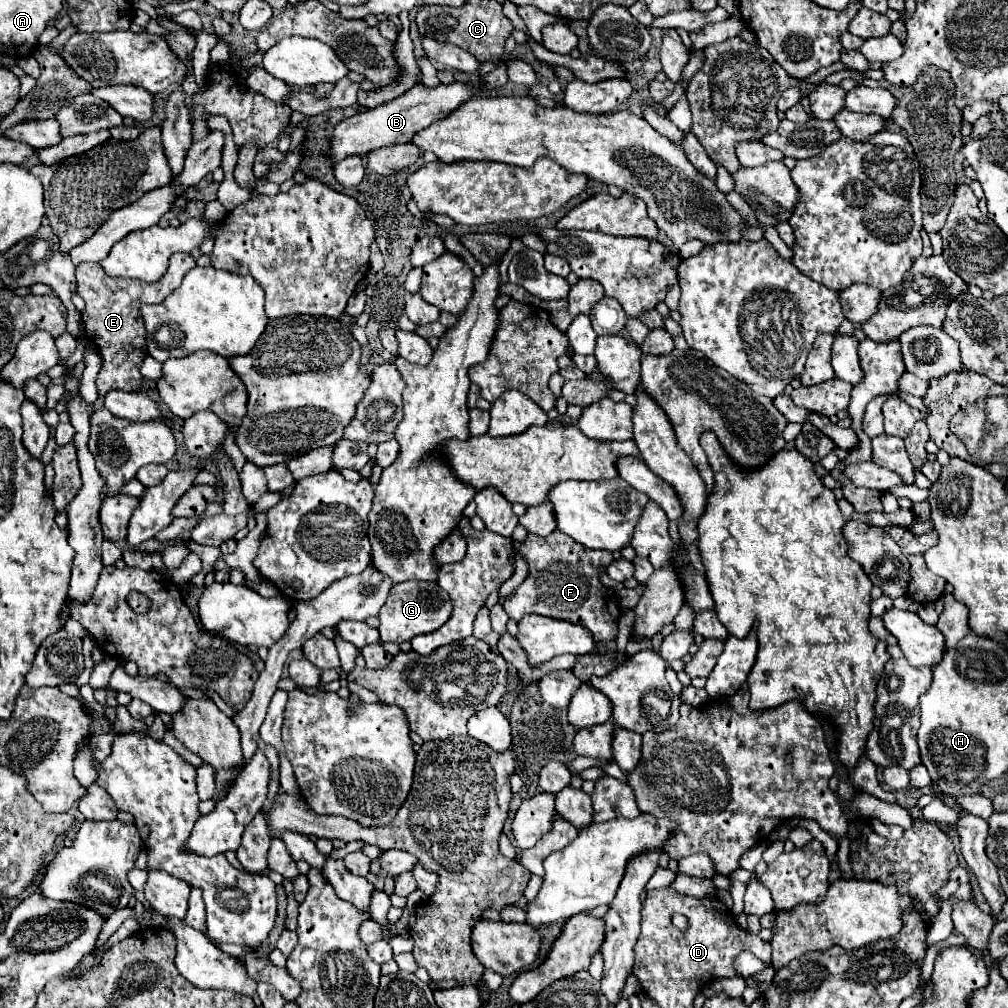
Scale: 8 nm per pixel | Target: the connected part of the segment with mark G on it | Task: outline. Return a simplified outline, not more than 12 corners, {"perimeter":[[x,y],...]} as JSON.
{"perimeter":[[399,582],[379,610],[379,640],[405,642],[451,618],[437,582]]}

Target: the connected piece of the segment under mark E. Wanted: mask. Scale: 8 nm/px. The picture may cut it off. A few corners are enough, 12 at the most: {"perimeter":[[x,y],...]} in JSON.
{"perimeter":[[173,254],[159,282],[75,268],[83,330],[103,366],[99,398],[139,392],[147,358],[139,308],[195,268]]}

